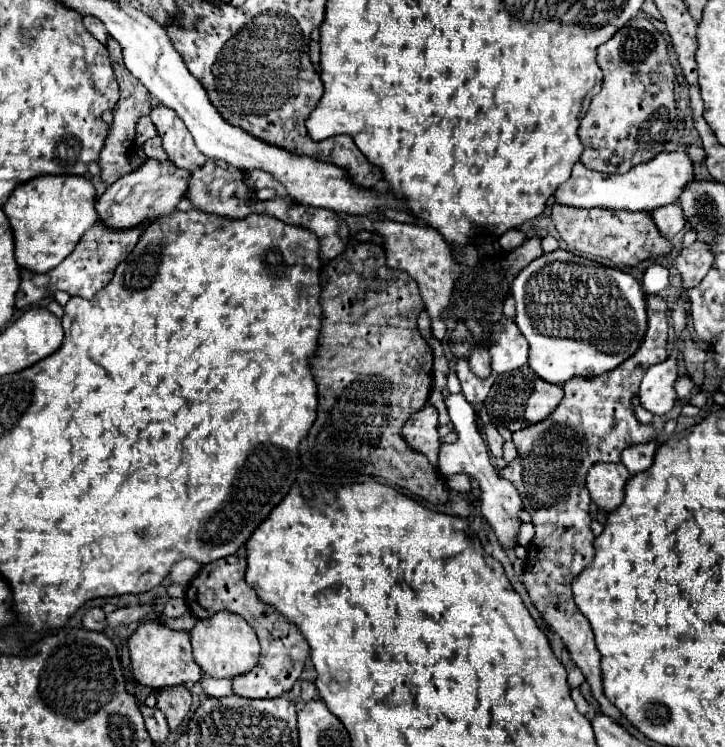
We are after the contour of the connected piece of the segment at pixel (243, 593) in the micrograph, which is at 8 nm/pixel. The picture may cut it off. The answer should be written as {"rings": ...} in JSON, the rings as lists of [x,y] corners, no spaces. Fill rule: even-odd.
{"rings":[[[229,555],[203,565],[185,591],[185,603],[197,619],[211,617],[213,613],[227,609],[231,613],[241,615],[255,629],[261,643],[259,663],[247,675],[239,675],[237,679],[233,679],[233,689],[235,695],[241,697],[273,699],[289,693],[295,681],[301,677],[305,669],[305,659],[309,655],[309,645],[293,623],[281,617],[273,607],[259,601],[257,593],[245,583],[245,565],[247,565],[245,557],[237,557],[237,555]]]}

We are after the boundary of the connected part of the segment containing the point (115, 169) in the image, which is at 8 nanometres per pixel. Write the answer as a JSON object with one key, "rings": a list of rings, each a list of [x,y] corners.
{"rings":[[[107,39],[107,49],[109,49],[109,59],[111,59],[111,65],[113,65],[113,71],[117,75],[117,83],[119,83],[119,89],[121,89],[121,97],[117,101],[117,105],[113,107],[113,129],[109,131],[109,137],[105,141],[105,147],[101,151],[101,157],[99,157],[99,165],[101,165],[101,179],[111,185],[115,183],[119,177],[123,177],[125,173],[131,171],[131,165],[129,165],[129,149],[133,145],[133,139],[135,139],[135,127],[137,127],[137,121],[147,115],[151,111],[151,97],[149,97],[149,91],[143,87],[143,83],[139,83],[137,79],[131,77],[131,73],[125,69],[123,65],[123,55],[121,55],[121,47],[115,39]]]}

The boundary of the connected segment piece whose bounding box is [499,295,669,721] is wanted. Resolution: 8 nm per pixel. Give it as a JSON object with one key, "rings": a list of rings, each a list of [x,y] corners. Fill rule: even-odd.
{"rings":[[[647,295],[647,335],[639,351],[601,379],[571,379],[563,385],[565,397],[559,407],[543,421],[513,433],[517,457],[499,471],[509,479],[523,497],[525,511],[531,513],[535,537],[529,545],[523,583],[531,595],[533,605],[543,613],[547,623],[561,635],[571,653],[573,663],[583,671],[585,681],[591,685],[593,697],[599,701],[601,711],[613,721],[621,721],[621,711],[603,695],[601,655],[595,647],[591,623],[577,609],[573,601],[571,583],[595,557],[595,535],[591,531],[589,493],[585,489],[585,473],[599,461],[619,461],[621,451],[629,445],[649,443],[657,439],[655,425],[637,421],[633,413],[633,395],[639,391],[643,371],[667,359],[669,335],[669,305],[661,295]]]}

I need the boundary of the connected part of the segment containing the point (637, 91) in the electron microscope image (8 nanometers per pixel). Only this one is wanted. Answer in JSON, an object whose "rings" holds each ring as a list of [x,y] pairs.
{"rings":[[[635,17],[597,49],[597,65],[603,71],[603,89],[591,99],[589,111],[581,119],[579,139],[585,147],[581,161],[587,169],[593,171],[627,173],[631,167],[639,163],[647,163],[657,153],[661,153],[665,143],[671,141],[675,133],[675,123],[677,123],[677,107],[673,99],[675,69],[669,61],[667,37],[651,23],[651,19]]]}

